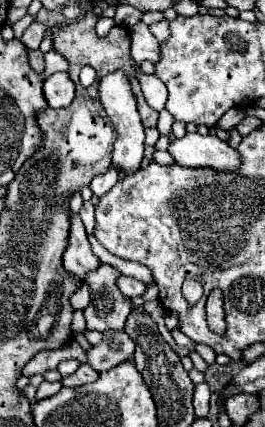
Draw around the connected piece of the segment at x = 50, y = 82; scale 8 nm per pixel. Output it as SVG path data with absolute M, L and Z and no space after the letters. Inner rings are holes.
M53 73L51 77L45 79L43 93L45 93L49 107L61 109L61 107L71 105L73 95L75 95L75 85L73 85L69 73Z

